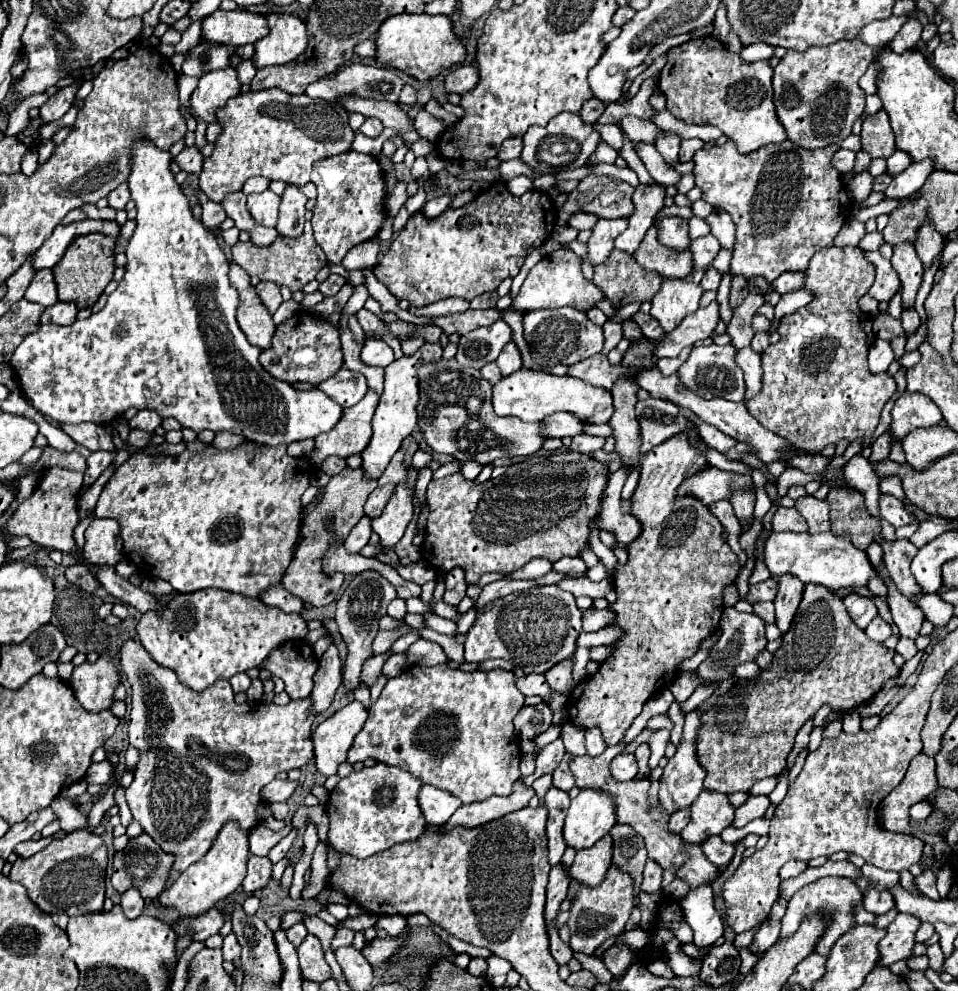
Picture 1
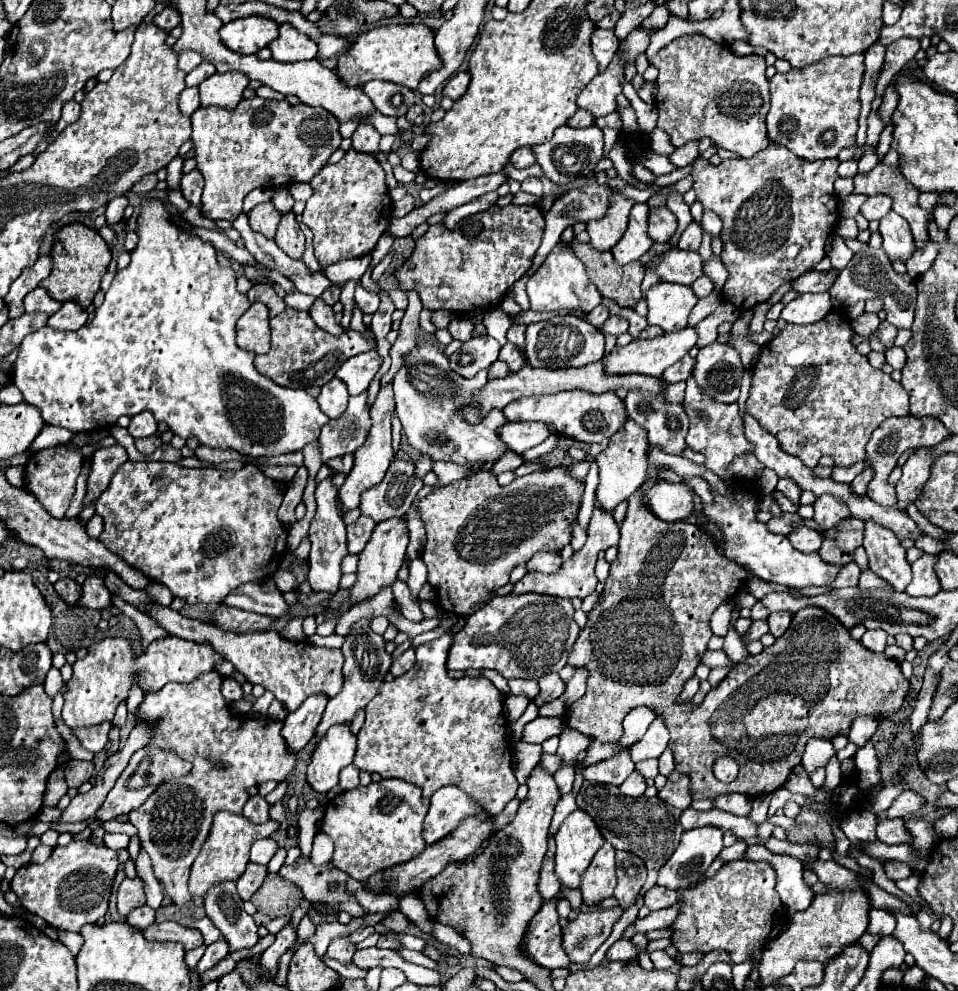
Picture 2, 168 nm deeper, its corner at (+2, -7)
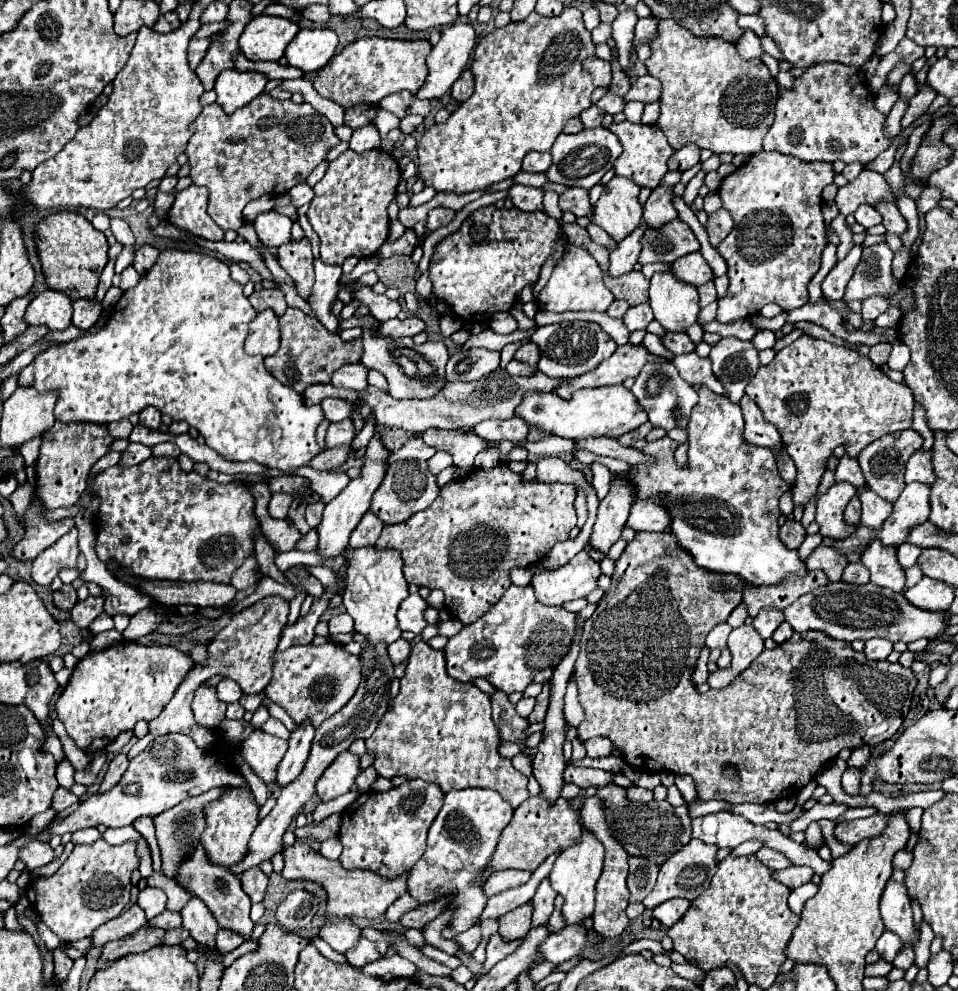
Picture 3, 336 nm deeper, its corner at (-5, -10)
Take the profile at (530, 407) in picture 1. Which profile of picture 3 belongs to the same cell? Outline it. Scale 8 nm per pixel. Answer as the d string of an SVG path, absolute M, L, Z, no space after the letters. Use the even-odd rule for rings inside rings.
M606 386L606 388L592 388L592 390L580 390L572 394L570 400L562 400L560 396L552 394L540 394L530 392L524 396L522 404L516 408L516 416L520 416L526 424L540 428L544 434L554 434L560 438L572 438L572 440L586 440L586 438L618 438L638 426L642 426L648 416L644 416L644 410L640 404L636 404L636 398L630 390L624 386Z

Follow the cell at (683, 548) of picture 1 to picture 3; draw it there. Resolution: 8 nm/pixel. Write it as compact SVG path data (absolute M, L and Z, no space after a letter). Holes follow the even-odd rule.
M636 532L634 540L628 542L626 550L622 552L622 556L616 560L616 570L612 574L612 586L610 590L604 594L604 598L598 602L596 612L582 624L582 638L580 638L580 654L574 666L574 680L578 684L578 700L584 708L584 720L578 726L578 738L580 740L588 740L594 736L606 736L614 742L614 746L622 748L624 760L642 770L642 772L662 772L662 770L670 770L674 774L688 774L694 778L696 784L696 792L698 792L698 800L728 800L732 804L742 804L742 802L754 802L754 804L774 804L782 798L790 798L796 796L800 792L802 786L806 786L822 768L822 764L826 764L828 760L836 758L836 754L842 748L856 748L862 744L878 744L882 740L882 736L874 736L868 738L866 730L870 726L880 724L882 720L890 718L890 728L888 728L888 738L892 734L898 732L902 720L906 718L908 710L910 710L910 700L912 700L912 692L916 688L916 676L910 668L904 668L902 664L892 664L892 674L890 674L890 662L888 660L868 660L862 652L856 652L848 642L844 640L834 640L828 634L820 632L820 630L808 630L808 632L794 632L794 636L790 640L786 640L784 644L778 644L774 650L764 650L752 664L750 668L746 668L742 674L736 676L736 680L732 680L732 684L728 684L722 690L710 690L706 694L700 694L696 690L696 684L692 682L692 672L696 666L696 660L700 656L700 650L704 648L706 636L708 632L724 622L730 612L742 602L742 594L746 588L746 580L742 580L740 576L726 576L726 574L718 574L718 572L708 572L706 568L700 568L690 552L686 552L684 548L680 548L676 536L672 532ZM714 582L722 582L724 590L716 590ZM590 654L594 656L606 656L606 660L610 664L606 664L606 668L596 670ZM724 764L736 764L736 768L742 772L742 780L726 780L722 776L722 766Z

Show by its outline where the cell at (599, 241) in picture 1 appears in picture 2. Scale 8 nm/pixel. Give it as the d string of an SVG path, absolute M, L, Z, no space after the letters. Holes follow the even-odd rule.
M609 185L609 189L613 189L613 193L617 193L617 197L613 197L613 205L609 205L605 217L587 223L591 245L599 251L609 251L623 237L623 233L627 229L627 221L629 221L629 211L635 205L635 201L627 199L619 191L619 187Z

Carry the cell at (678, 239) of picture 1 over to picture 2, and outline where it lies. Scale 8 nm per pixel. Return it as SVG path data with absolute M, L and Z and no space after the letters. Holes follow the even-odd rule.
M667 207L649 209L649 237L655 243L665 243L677 229L677 219Z

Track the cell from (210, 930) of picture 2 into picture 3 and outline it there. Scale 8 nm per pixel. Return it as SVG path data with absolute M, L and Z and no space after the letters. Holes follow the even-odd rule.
M180 926L180 928L168 930L166 936L164 936L164 940L162 940L162 944L180 944L180 942L184 942L188 936L190 936L190 932Z

